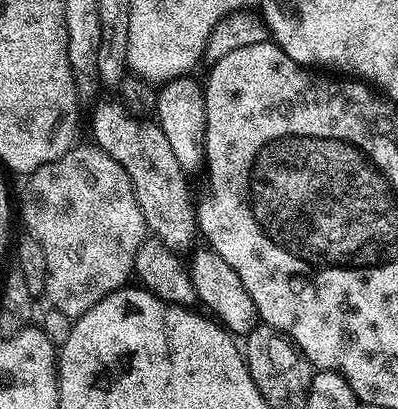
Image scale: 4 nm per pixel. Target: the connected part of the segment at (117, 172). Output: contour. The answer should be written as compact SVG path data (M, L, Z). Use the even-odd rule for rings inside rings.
M88 141L83 143L71 147L65 155L58 157L58 161L50 161L27 176L23 180L20 211L18 207L18 215L24 218L24 227L28 230L25 232L42 245L42 253L46 256L43 298L49 299L53 309L61 311L68 321L79 319L91 307L98 305L98 301L119 291L133 278L138 249L150 235L142 209L138 209L130 177L126 177L126 169L122 169L122 165L118 165L118 161L114 161L114 157L101 147Z

